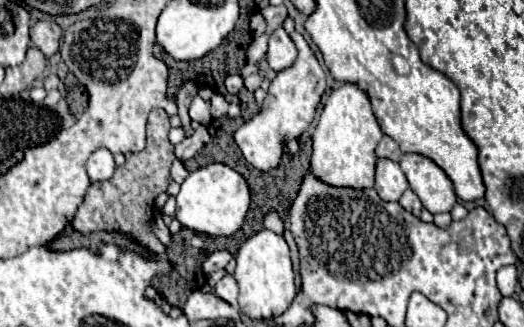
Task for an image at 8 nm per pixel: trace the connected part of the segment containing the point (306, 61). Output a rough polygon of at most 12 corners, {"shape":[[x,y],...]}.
{"shape":[[301,33],[259,115],[235,131],[259,171],[311,125],[325,71]]}

